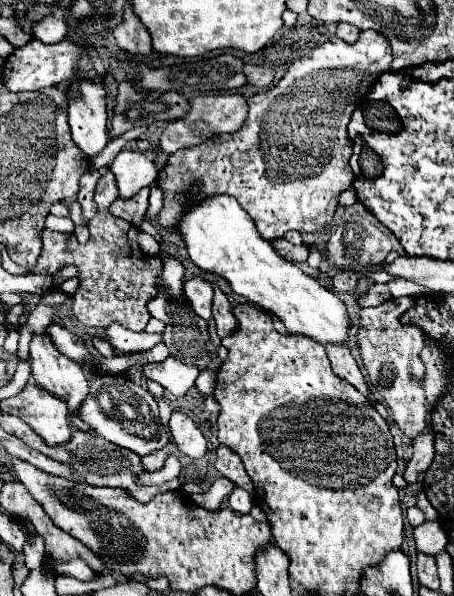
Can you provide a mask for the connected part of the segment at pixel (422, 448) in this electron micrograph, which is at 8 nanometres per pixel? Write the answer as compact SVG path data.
M427 427L427 431L417 437L413 449L415 449L415 453L413 453L413 457L409 459L407 469L405 469L405 473L403 473L407 485L415 483L415 481L419 479L419 475L425 473L425 471L429 469L431 461L433 461L435 451L433 451L433 431L431 431L431 427Z

